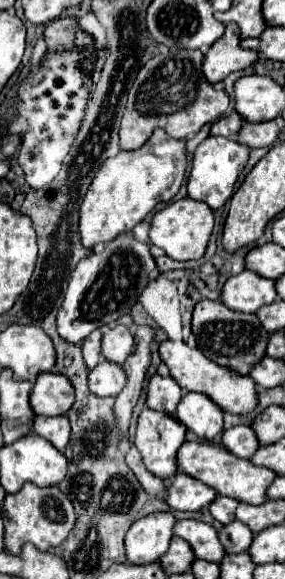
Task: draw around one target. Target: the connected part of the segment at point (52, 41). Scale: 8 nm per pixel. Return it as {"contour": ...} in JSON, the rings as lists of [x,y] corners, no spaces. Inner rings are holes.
{"contour":[[[58,18],[52,24],[48,24],[46,32],[44,32],[44,40],[48,44],[48,50],[60,50],[60,46],[72,44],[70,40],[74,38],[74,28],[78,26],[76,18]]]}

